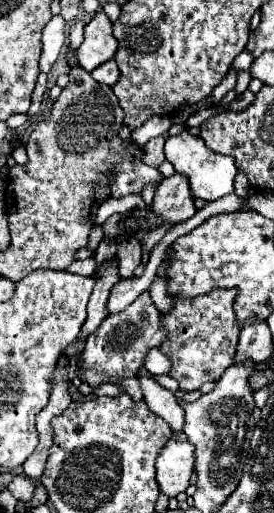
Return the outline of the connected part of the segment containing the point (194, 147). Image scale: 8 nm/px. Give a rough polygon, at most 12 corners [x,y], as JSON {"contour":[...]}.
{"contour":[[186,129],[166,139],[166,159],[190,179],[192,197],[234,193],[230,155]]}

